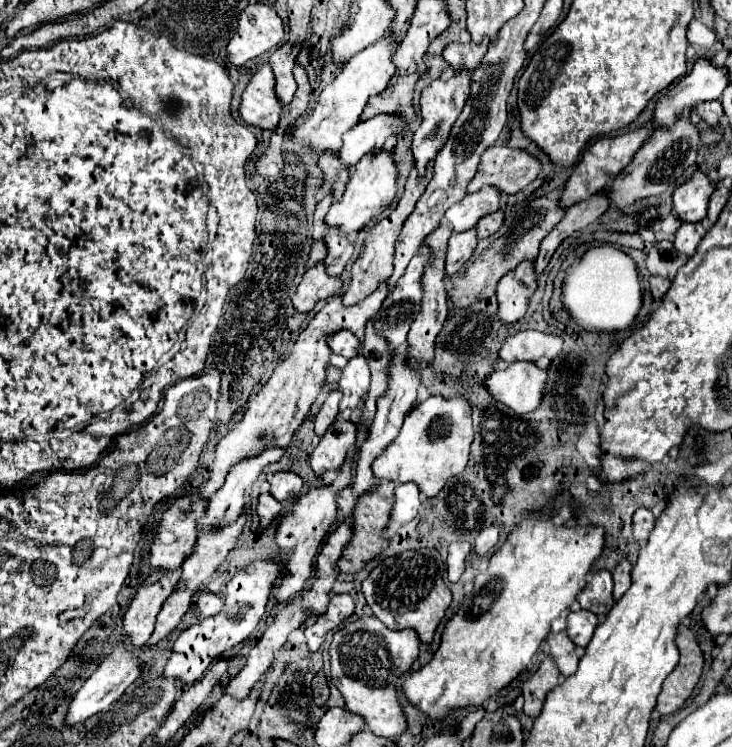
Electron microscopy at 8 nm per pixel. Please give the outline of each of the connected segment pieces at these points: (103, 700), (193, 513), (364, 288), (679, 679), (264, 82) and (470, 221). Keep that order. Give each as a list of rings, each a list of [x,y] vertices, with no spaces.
[[[117,645],[113,655],[109,659],[105,659],[97,671],[83,683],[83,687],[73,695],[71,703],[69,703],[69,709],[67,709],[67,715],[65,715],[65,723],[67,725],[77,725],[77,723],[83,723],[85,719],[89,719],[91,715],[97,715],[97,713],[103,713],[107,711],[123,693],[125,689],[141,675],[141,669],[139,669],[139,661],[131,655],[131,651],[127,649],[127,645]]]
[[[189,493],[185,497],[179,497],[159,519],[155,527],[155,541],[151,545],[149,555],[149,567],[151,569],[163,569],[163,571],[175,571],[181,567],[183,559],[193,551],[197,533],[199,533],[199,517],[203,515],[207,503],[199,503],[199,497],[195,493]]]
[[[429,161],[429,165],[427,165],[427,173],[425,173],[425,177],[423,177],[423,179],[419,179],[417,167],[413,165],[413,169],[411,169],[411,173],[409,173],[409,177],[407,177],[407,183],[405,183],[403,197],[399,199],[397,207],[395,207],[395,209],[393,209],[385,219],[377,221],[377,223],[371,227],[369,235],[365,237],[363,251],[361,251],[361,255],[355,259],[355,263],[353,263],[353,267],[351,267],[351,285],[349,285],[349,289],[343,293],[343,303],[345,303],[345,305],[361,303],[367,295],[371,295],[371,293],[377,289],[377,285],[379,285],[381,281],[389,279],[389,273],[393,273],[395,241],[397,241],[397,237],[399,237],[399,233],[401,233],[401,227],[403,227],[405,219],[413,213],[417,199],[419,199],[419,197],[421,197],[421,193],[425,191],[425,187],[427,187],[427,181],[429,181],[431,173],[433,173],[433,161]]]
[[[679,625],[677,649],[681,655],[679,663],[673,669],[673,673],[669,673],[669,677],[663,681],[661,693],[657,697],[655,711],[659,715],[671,715],[677,709],[681,709],[701,677],[703,655],[695,633],[687,625]]]
[[[263,65],[245,87],[239,105],[239,117],[247,125],[255,125],[267,131],[273,131],[277,127],[281,115],[281,103],[275,95],[273,81],[275,77],[271,67]]]
[[[485,187],[473,195],[467,195],[457,205],[449,207],[445,217],[455,233],[463,233],[467,229],[473,229],[483,215],[493,213],[497,209],[501,209],[501,193],[497,189]]]

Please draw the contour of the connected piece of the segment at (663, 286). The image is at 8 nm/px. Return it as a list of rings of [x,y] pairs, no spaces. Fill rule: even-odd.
[[[649,277],[649,285],[651,285],[651,295],[653,295],[653,299],[661,299],[661,297],[667,293],[671,281],[665,279],[665,277]]]

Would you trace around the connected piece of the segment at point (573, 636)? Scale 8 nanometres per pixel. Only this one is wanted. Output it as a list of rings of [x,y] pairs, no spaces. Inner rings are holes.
[[[585,609],[571,611],[567,617],[567,635],[575,645],[587,647],[597,623],[599,623],[597,615],[591,611],[585,611]]]

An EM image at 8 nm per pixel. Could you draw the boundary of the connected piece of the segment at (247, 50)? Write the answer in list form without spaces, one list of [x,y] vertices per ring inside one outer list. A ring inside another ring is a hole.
[[[247,5],[239,15],[235,35],[227,43],[227,49],[225,49],[227,51],[227,61],[239,67],[243,63],[259,57],[261,53],[279,47],[283,41],[285,41],[285,31],[283,31],[283,23],[281,23],[279,15],[267,5]]]

